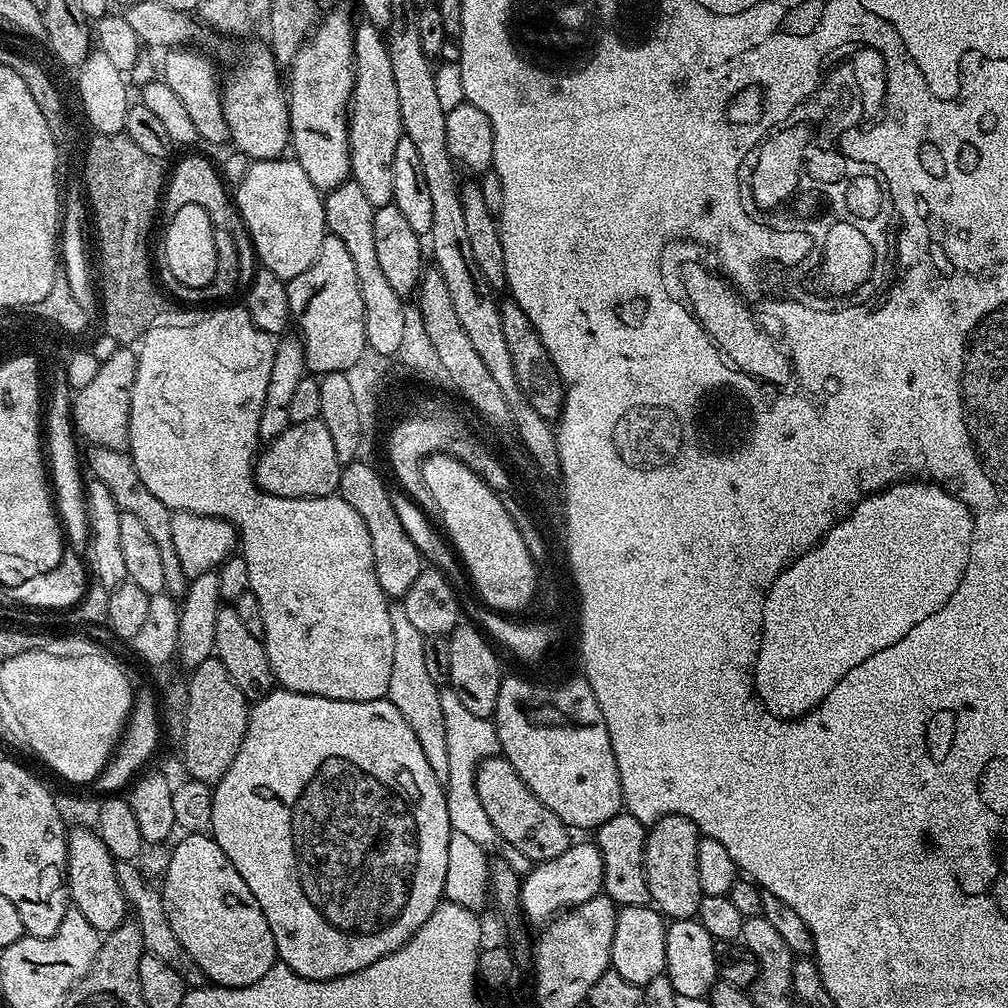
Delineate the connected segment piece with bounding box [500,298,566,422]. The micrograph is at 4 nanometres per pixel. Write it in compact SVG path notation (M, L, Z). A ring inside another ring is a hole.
M505 300L506 302L500 304L502 334L506 336L506 346L510 346L516 382L524 391L525 398L534 406L534 410L542 414L542 418L549 422L559 421L560 412L564 409L566 385L560 380L558 370L548 353L548 347L542 346L540 335L534 330L530 318L526 318L526 314L516 305L515 300Z

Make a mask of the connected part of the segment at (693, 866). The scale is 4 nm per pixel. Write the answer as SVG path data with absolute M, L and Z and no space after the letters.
M667 816L648 828L648 837L644 843L646 886L656 911L669 921L693 919L699 910L700 900L705 896L702 886L698 886L698 842L701 835L696 824L685 816Z

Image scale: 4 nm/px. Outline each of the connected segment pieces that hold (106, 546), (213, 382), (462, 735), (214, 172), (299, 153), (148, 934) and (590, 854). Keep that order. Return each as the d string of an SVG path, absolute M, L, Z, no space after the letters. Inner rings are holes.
M95 478L89 479L86 484L86 499L88 511L88 545L86 551L86 567L91 579L97 580L104 588L94 587L84 596L78 605L80 616L84 622L100 622L108 614L108 594L109 590L116 588L128 579L126 574L126 562L122 555L122 545L120 545L119 523L120 508L114 502L114 494L106 490L102 482Z
M216 306L213 312L204 312L197 320L192 320L189 324L164 324L165 322L157 322L144 333L142 343L138 348L138 374L134 378L134 390L130 398L130 426L128 427L128 447L127 451L132 457L134 466L138 470L138 478L142 478L142 482L146 482L146 490L151 490L160 501L166 502L166 506L173 510L184 510L189 507L188 500L196 500L195 507L203 512L206 516L222 516L225 520L238 526L238 536L242 541L242 555L246 562L246 568L249 571L250 591L258 598L258 606L262 606L262 626L264 627L263 642L266 650L266 658L272 667L272 675L275 683L281 688L289 688L295 692L298 688L304 688L302 694L310 694L317 696L319 692L324 692L322 698L334 698L335 700L382 700L387 697L388 687L390 686L390 670L394 666L394 630L390 630L390 610L388 609L390 600L384 595L382 586L378 586L378 578L374 574L374 554L370 550L370 534L366 530L366 522L362 522L362 518L358 514L358 510L354 510L354 506L350 506L338 494L328 495L324 497L278 497L274 494L262 492L256 484L254 475L254 453L256 444L260 440L258 434L258 422L262 418L262 402L266 402L266 386L270 382L270 370L274 366L274 354L276 353L277 341L274 336L267 333L266 330L259 329L248 313L247 307L240 308L224 308L228 306Z
M451 688L441 689L442 718L446 725L446 748L449 751L449 776L444 780L447 798L447 814L452 831L461 832L485 850L499 846L500 839L493 824L482 809L477 790L477 768L490 756L499 753L495 723L485 716L472 714L466 709L457 692Z
M184 156L176 164L176 169L171 169L166 180L166 191L162 196L162 204L169 213L178 210L181 206L202 206L206 216L212 220L217 228L226 230L230 238L234 238L234 246L238 246L238 274L241 285L248 286L256 276L258 261L256 248L252 244L252 237L248 234L248 228L244 225L239 211L226 187L221 173L204 156Z
M333 7L324 13L310 38L292 59L292 85L286 88L290 148L294 159L306 170L314 186L321 190L336 188L350 176L348 153L348 110L354 86L354 19L344 8Z
M131 860L116 861L118 886L122 886L124 900L134 913L134 922L142 934L145 953L159 958L161 962L166 962L166 966L170 966L170 970L176 971L178 978L182 978L182 982L188 988L205 987L206 977L202 966L198 966L198 962L194 962L194 958L190 958L190 954L186 954L186 946L182 946L182 942L178 942L177 936L174 934L174 930L170 930L170 918L166 918L163 891L157 885L155 888L148 881L147 874L139 868L140 866L139 863Z
M573 842L558 858L539 861L520 882L520 912L530 923L543 926L557 912L578 906L592 896L601 895L604 887L602 854L595 843Z

